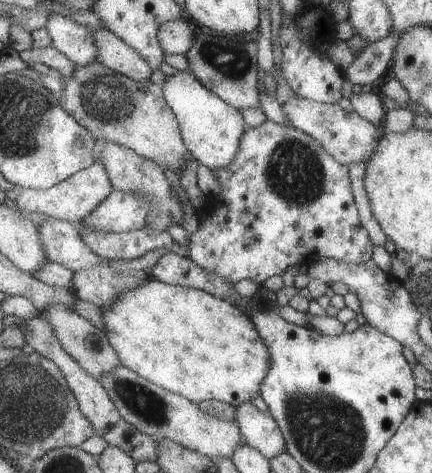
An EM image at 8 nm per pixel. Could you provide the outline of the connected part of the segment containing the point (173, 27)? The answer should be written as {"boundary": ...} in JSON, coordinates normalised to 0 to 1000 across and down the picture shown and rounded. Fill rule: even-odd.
{"boundary":[[[433,38],[391,44],[368,66],[368,89],[387,116],[431,116],[451,89],[454,61],[447,63]]]}

